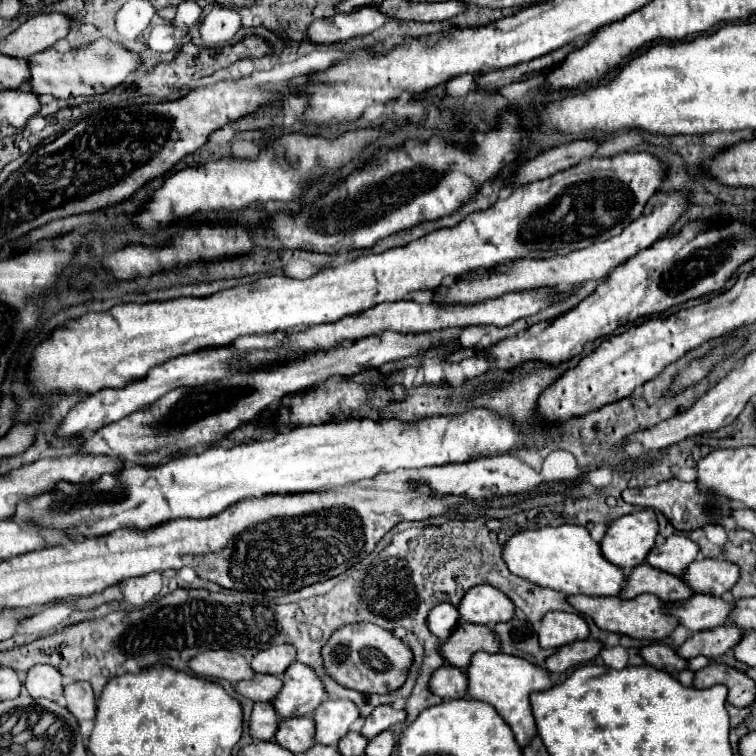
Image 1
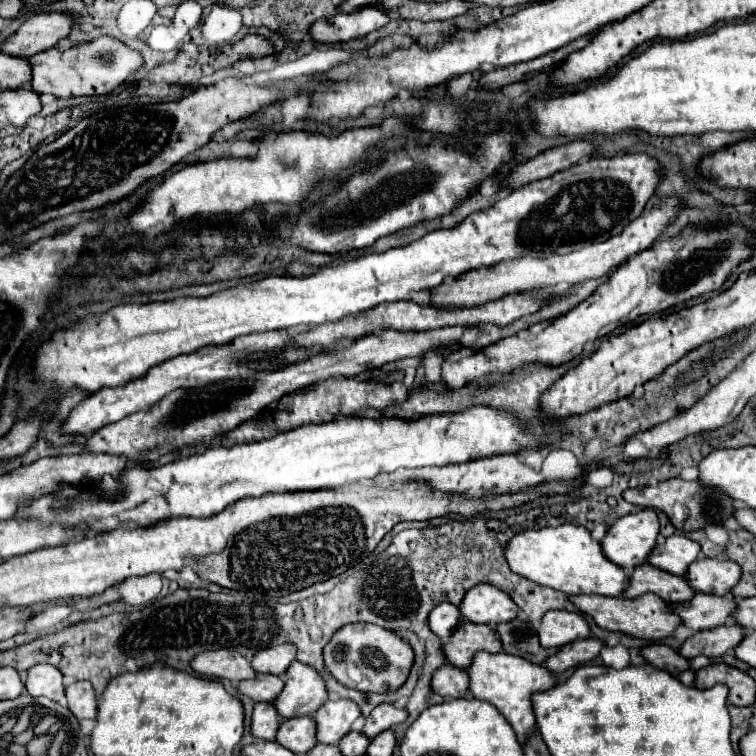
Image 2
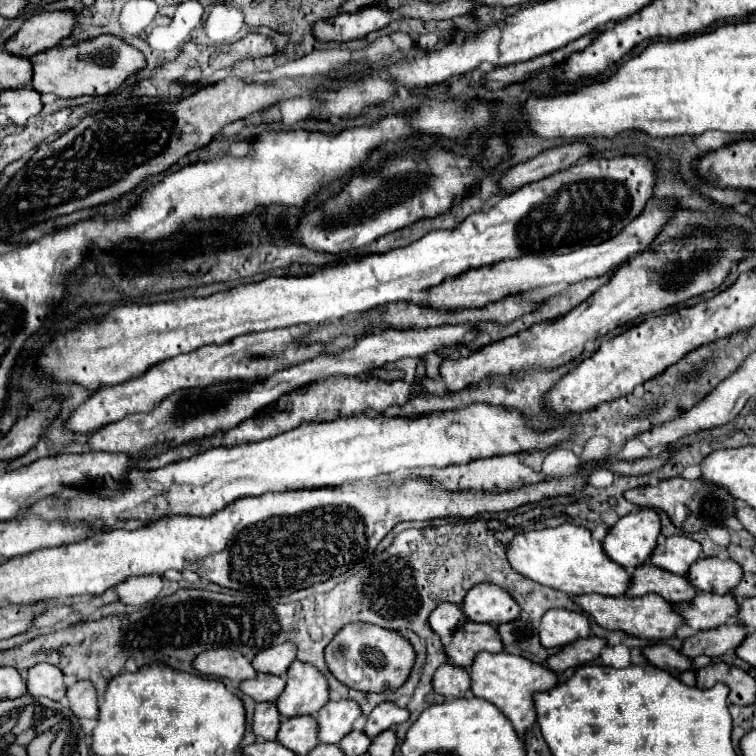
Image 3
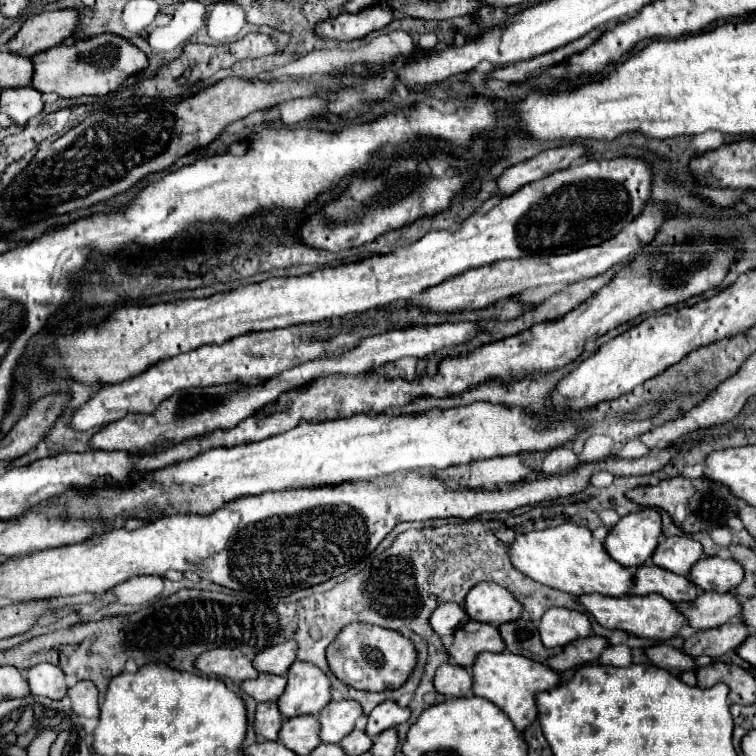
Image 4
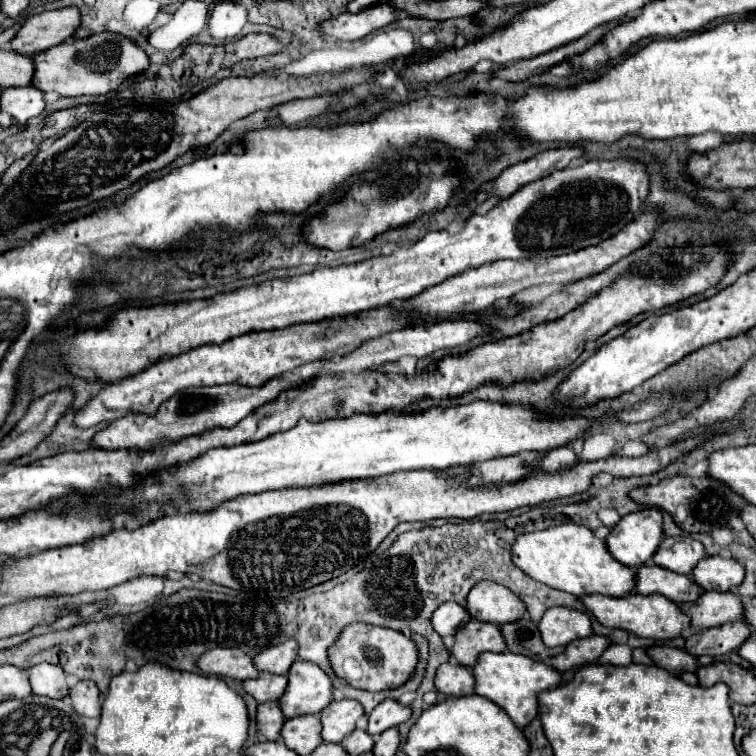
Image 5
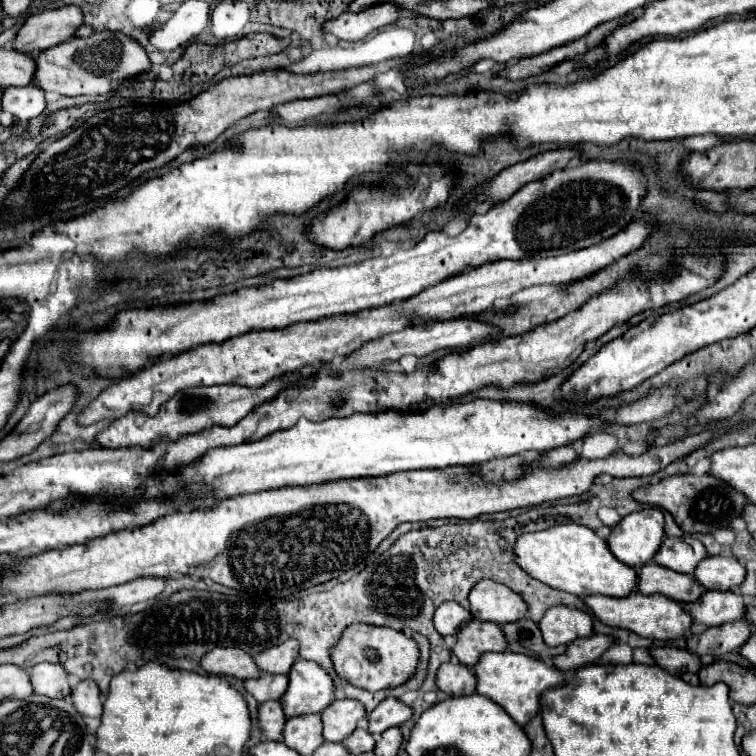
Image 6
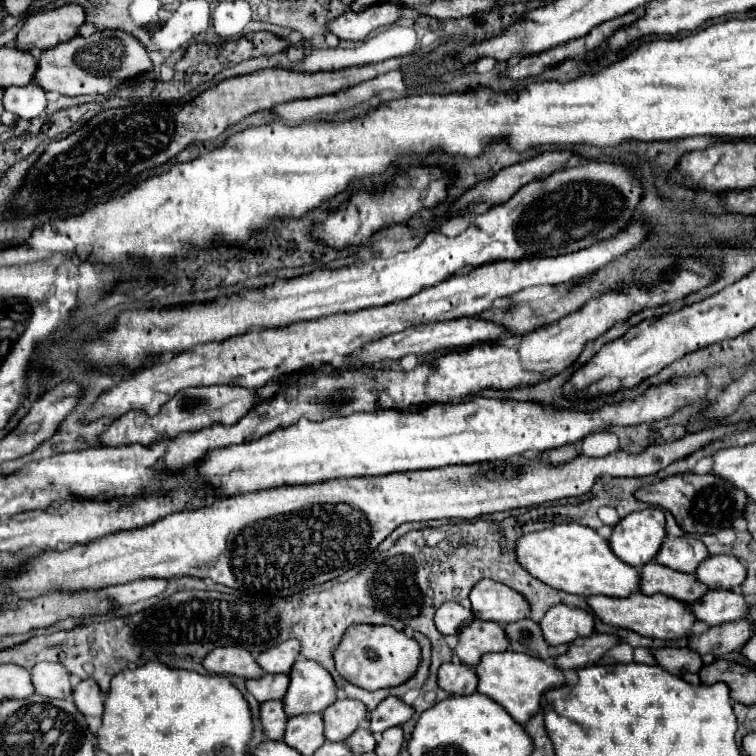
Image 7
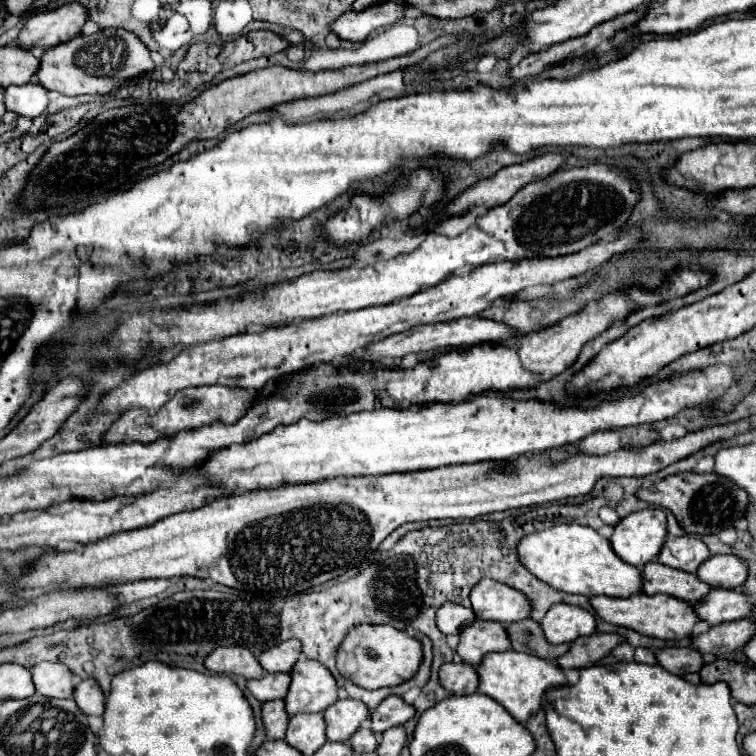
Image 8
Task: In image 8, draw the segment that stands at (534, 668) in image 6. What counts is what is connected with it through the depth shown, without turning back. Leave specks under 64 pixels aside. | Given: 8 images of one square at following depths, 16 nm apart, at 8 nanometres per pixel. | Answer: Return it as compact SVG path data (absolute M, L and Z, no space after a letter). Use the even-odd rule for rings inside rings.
M514 650L486 654L476 672L480 676L478 692L482 692L482 694L490 696L492 700L496 700L498 704L502 704L510 712L510 716L520 724L526 724L526 720L540 710L542 696L546 690L566 684L566 676L556 664L550 664L532 654L514 652Z

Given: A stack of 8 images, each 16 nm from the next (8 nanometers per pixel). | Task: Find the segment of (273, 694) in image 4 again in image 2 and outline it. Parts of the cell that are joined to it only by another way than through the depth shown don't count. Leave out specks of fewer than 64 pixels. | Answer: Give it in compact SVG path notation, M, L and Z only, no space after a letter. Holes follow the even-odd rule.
M256 674L252 680L244 680L238 684L238 692L252 698L254 702L272 702L280 690L284 688L284 680L272 674Z

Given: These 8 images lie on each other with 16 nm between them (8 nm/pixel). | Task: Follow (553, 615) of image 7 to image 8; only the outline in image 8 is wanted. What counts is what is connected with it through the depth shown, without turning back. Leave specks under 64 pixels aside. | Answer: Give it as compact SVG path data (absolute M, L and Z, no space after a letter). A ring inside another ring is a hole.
M554 604L540 622L544 636L550 644L570 644L578 636L596 632L596 620L588 610L568 604Z

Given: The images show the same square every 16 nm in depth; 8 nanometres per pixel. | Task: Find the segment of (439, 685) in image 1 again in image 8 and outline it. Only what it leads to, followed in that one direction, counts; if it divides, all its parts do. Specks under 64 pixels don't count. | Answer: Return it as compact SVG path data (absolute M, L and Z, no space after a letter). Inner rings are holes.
M466 662L442 664L438 678L440 678L440 686L452 694L474 694L480 682L476 670Z

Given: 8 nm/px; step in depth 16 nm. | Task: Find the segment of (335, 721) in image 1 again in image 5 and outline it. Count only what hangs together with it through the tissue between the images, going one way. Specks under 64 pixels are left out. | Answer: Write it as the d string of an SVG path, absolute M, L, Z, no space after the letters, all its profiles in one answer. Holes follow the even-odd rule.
M338 700L330 702L322 712L320 712L320 722L322 722L322 740L324 742L334 742L338 744L348 732L356 728L356 720L364 716L364 708L356 700Z

